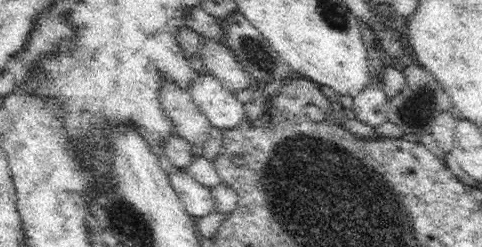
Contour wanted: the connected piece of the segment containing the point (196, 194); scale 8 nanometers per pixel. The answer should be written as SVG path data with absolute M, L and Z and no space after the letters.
M174 168L168 174L170 185L185 205L185 210L194 221L216 212L216 199L210 188L200 185L184 170Z

